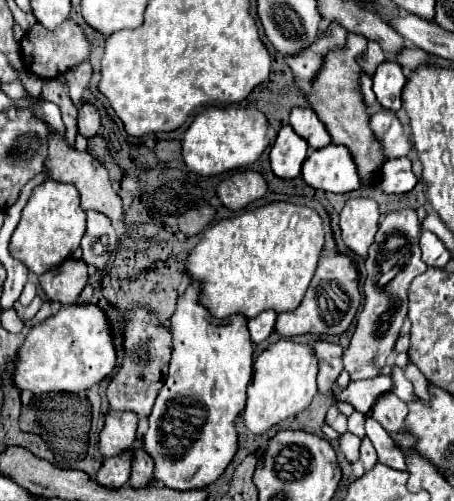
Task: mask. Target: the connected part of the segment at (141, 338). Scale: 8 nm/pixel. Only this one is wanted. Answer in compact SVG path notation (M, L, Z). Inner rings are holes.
M135 307L133 315L127 315L125 325L125 357L121 369L107 387L107 399L113 411L131 411L139 419L147 419L159 389L167 377L171 359L171 333L157 321L157 317L147 307Z

